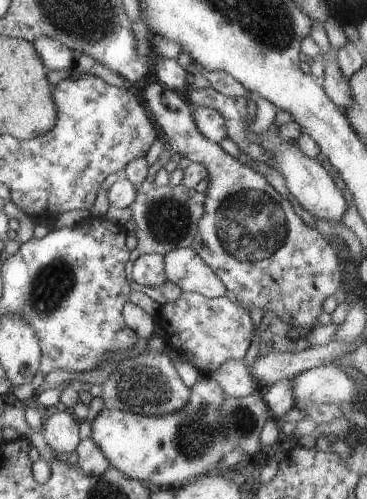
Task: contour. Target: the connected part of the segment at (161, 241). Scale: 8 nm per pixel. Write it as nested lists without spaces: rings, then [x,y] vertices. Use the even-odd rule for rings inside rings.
[[[150,172],[150,175],[146,176],[146,180],[137,187],[134,202],[130,206],[130,216],[136,223],[137,238],[136,248],[130,251],[131,261],[146,253],[165,255],[171,249],[190,247],[198,232],[198,222],[204,216],[203,203],[206,196],[181,184],[157,186],[155,179],[156,172]]]

